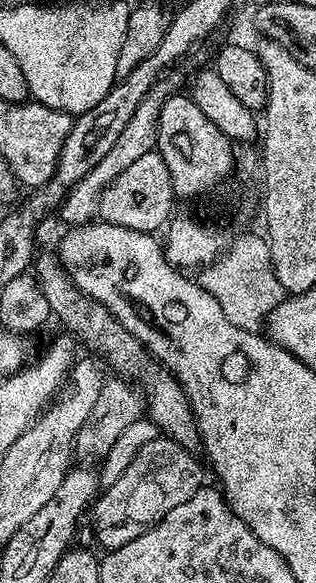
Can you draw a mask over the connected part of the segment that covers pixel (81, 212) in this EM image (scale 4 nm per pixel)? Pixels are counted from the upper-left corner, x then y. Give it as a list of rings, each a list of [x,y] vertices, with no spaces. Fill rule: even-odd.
[[[160,79],[151,87],[148,95],[144,95],[140,105],[136,107],[136,113],[132,115],[132,119],[128,119],[128,124],[120,134],[120,139],[116,139],[116,143],[110,148],[108,155],[104,155],[104,159],[100,159],[100,163],[96,163],[96,167],[92,167],[92,171],[88,171],[88,175],[84,175],[68,191],[68,195],[62,200],[60,206],[60,214],[62,213],[63,219],[67,221],[65,223],[67,226],[84,225],[95,220],[98,217],[98,197],[104,191],[104,187],[108,187],[108,183],[112,183],[112,179],[116,175],[120,175],[120,171],[132,167],[132,163],[136,163],[136,159],[155,152],[158,144],[160,107],[176,89],[176,85],[166,80]]]

